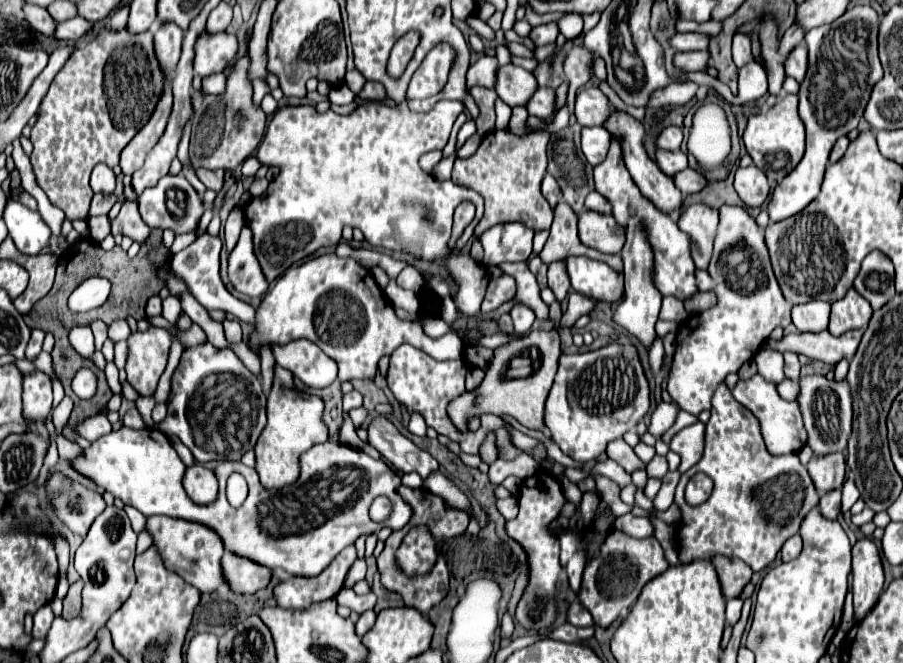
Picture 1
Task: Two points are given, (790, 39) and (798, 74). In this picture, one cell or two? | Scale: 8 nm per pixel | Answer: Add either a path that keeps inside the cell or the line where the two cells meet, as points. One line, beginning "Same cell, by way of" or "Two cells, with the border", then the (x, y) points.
Two cells, with the border (783, 62), (786, 60), (786, 57), (792, 52), (792, 49), (796, 47), (796, 45), (804, 43)

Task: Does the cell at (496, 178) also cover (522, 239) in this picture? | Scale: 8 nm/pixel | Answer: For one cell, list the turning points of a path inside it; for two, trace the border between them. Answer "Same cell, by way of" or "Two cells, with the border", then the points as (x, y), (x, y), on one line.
Two cells, with the border (478, 238), (483, 232), (486, 232), (486, 229), (509, 222), (523, 223), (527, 228), (533, 229), (535, 232)

